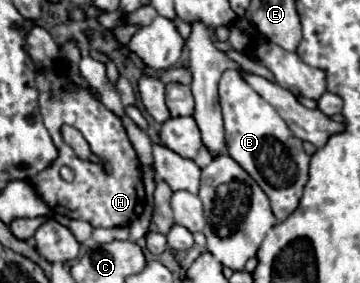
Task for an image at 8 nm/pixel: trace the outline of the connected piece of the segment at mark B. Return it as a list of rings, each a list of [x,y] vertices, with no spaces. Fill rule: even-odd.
[[[228,69],[222,73],[218,81],[218,97],[224,117],[228,155],[268,195],[276,219],[286,221],[296,209],[308,181],[310,157],[304,153],[302,141],[288,129],[286,121],[276,113],[276,109],[242,79],[238,71]]]

